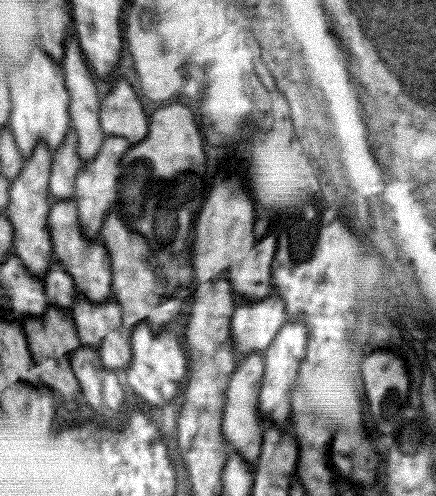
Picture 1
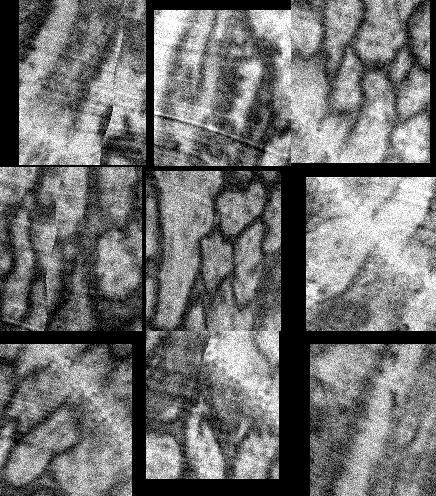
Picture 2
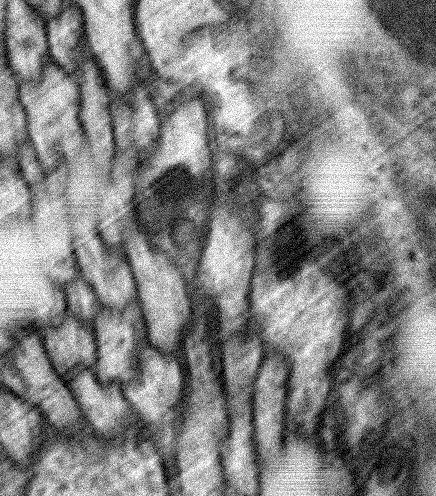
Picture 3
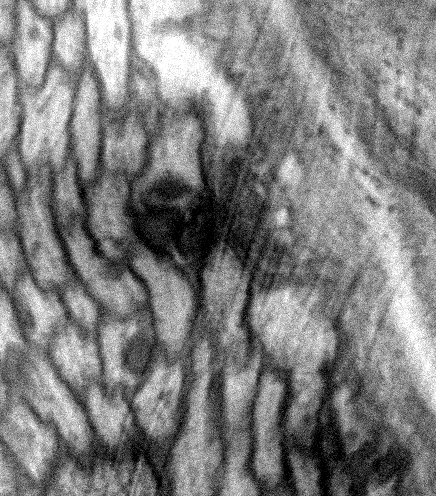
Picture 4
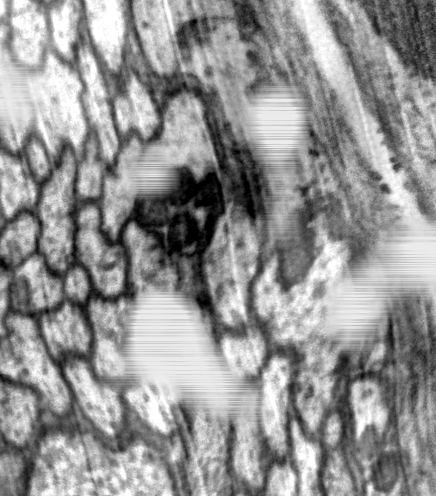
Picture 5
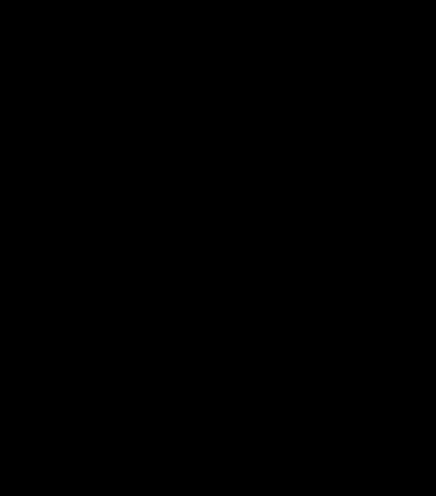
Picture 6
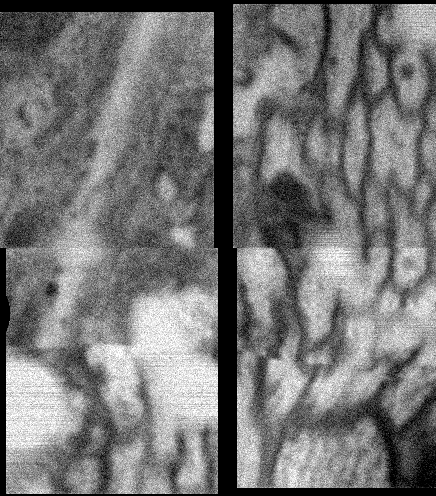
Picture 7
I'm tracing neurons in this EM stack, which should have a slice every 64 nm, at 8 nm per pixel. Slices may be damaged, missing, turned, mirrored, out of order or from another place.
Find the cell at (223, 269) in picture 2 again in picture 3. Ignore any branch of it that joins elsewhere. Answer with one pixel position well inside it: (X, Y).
(64, 33)

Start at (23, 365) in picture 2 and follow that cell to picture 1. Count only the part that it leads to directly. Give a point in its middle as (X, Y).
(60, 288)

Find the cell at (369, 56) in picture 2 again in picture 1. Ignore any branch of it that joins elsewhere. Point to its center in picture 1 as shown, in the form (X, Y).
(40, 103)

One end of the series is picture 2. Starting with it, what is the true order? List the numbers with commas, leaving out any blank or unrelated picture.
2, 4, 7, 3, 5, 1

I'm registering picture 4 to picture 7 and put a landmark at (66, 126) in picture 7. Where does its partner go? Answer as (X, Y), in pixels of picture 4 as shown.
(381, 114)

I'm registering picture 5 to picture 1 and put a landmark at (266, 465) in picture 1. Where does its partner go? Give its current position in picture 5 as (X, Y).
(270, 482)

